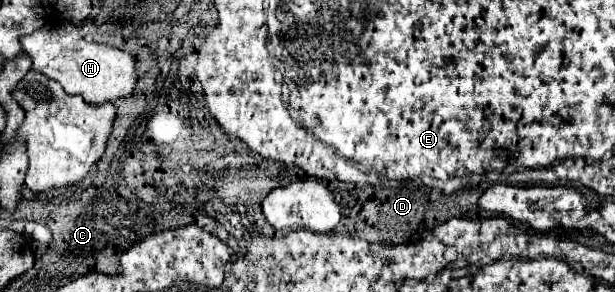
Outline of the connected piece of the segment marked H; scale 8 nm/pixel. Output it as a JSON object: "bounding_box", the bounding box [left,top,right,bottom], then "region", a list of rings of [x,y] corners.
{"bounding_box":[19,21,137,105],"region":[[[59,21],[59,27],[43,25],[31,35],[21,37],[19,43],[27,57],[31,57],[35,71],[57,81],[65,89],[65,93],[81,95],[87,103],[101,105],[133,93],[137,77],[135,59],[121,49],[85,41],[73,23]]]}

